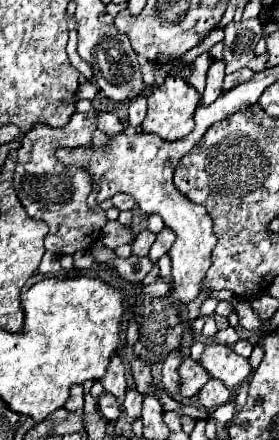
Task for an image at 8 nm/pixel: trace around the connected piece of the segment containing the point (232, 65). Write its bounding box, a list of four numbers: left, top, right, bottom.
[224,20,262,74]

